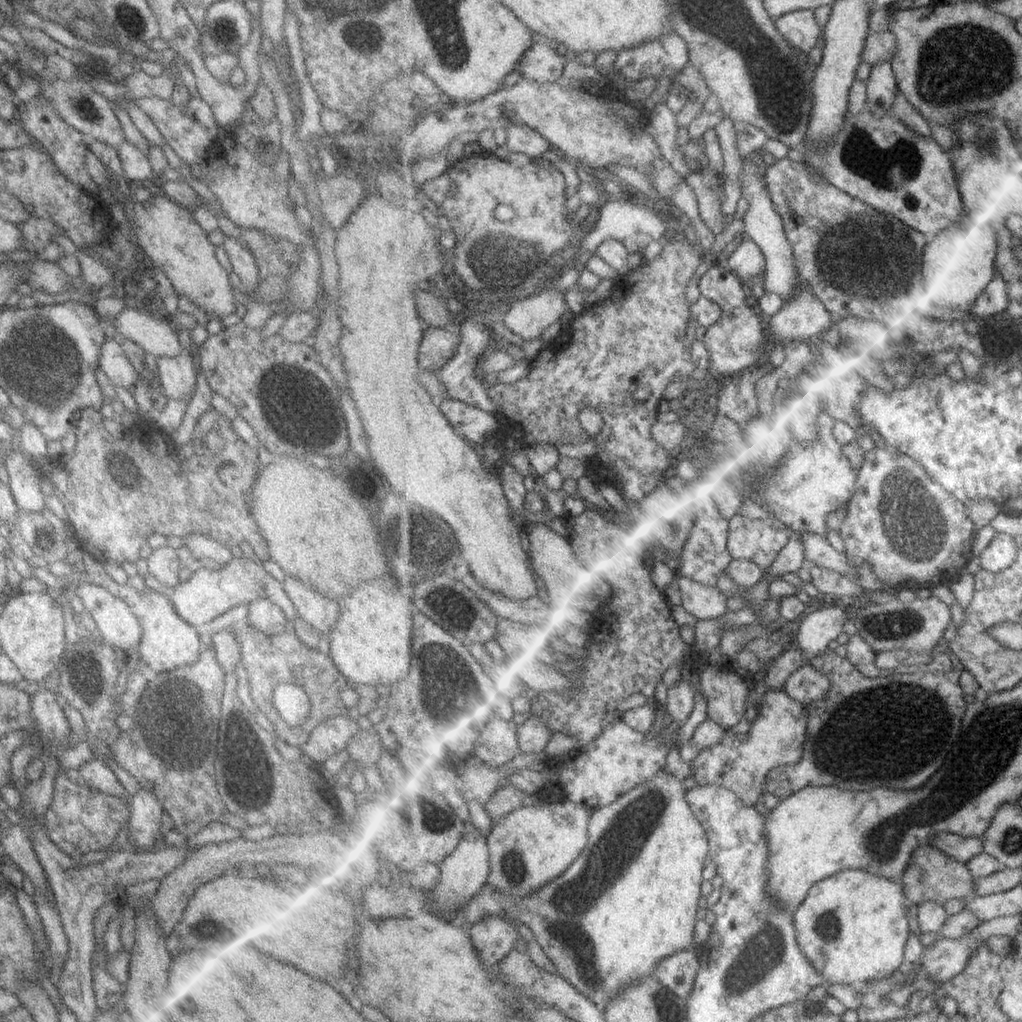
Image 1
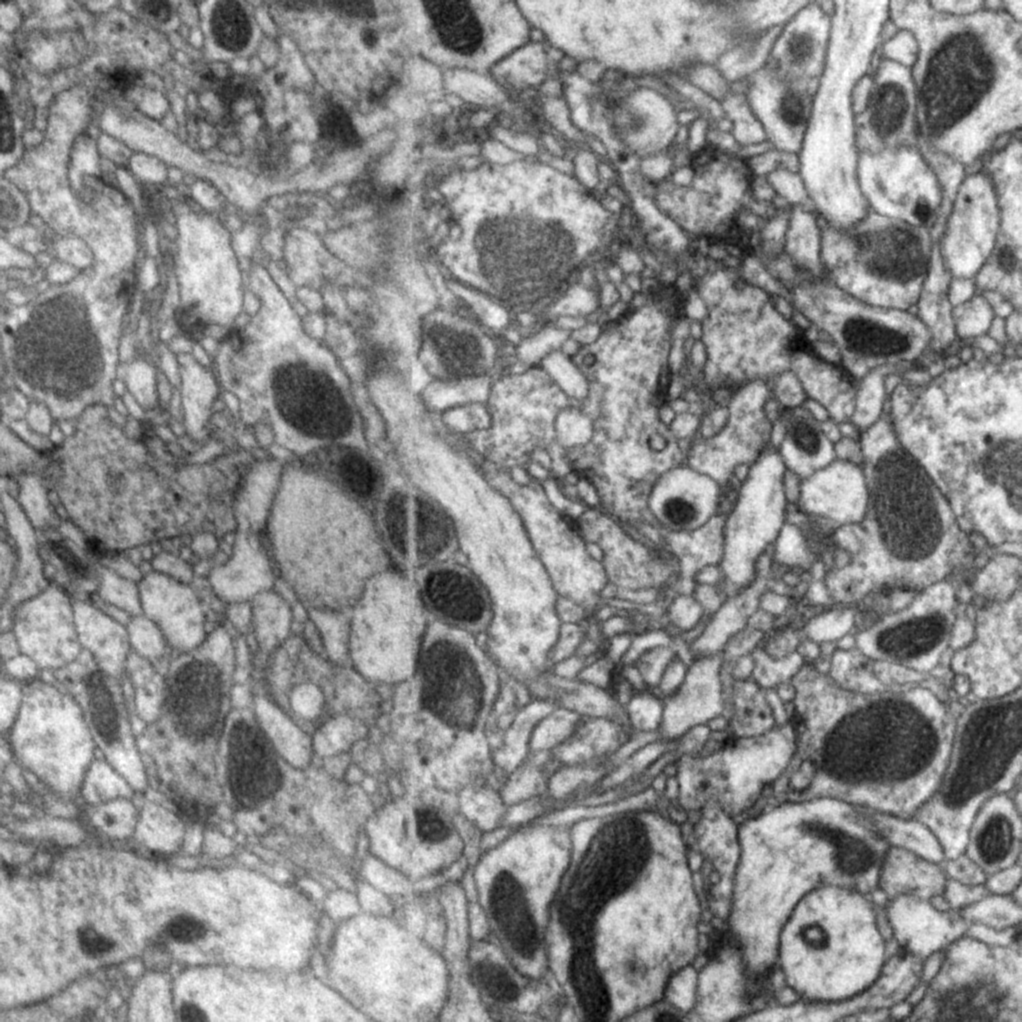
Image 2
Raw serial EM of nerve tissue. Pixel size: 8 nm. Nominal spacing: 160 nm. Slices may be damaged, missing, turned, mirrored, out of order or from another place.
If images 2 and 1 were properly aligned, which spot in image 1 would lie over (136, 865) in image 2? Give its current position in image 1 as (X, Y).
(130, 871)

